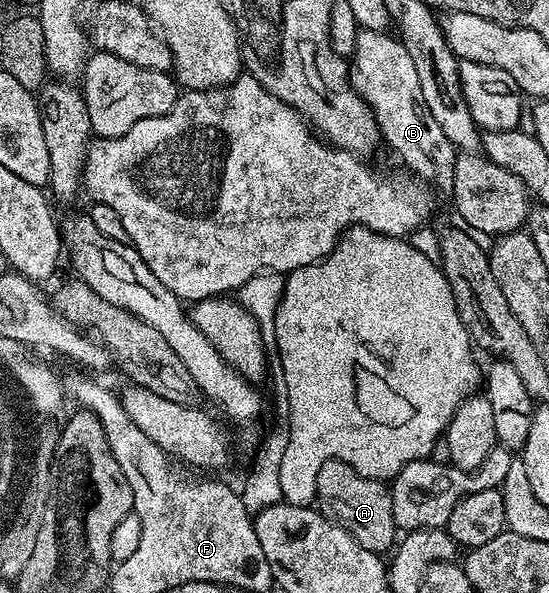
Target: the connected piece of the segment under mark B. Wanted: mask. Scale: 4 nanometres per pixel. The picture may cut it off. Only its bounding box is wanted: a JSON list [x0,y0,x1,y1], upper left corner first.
[348,29,457,196]

